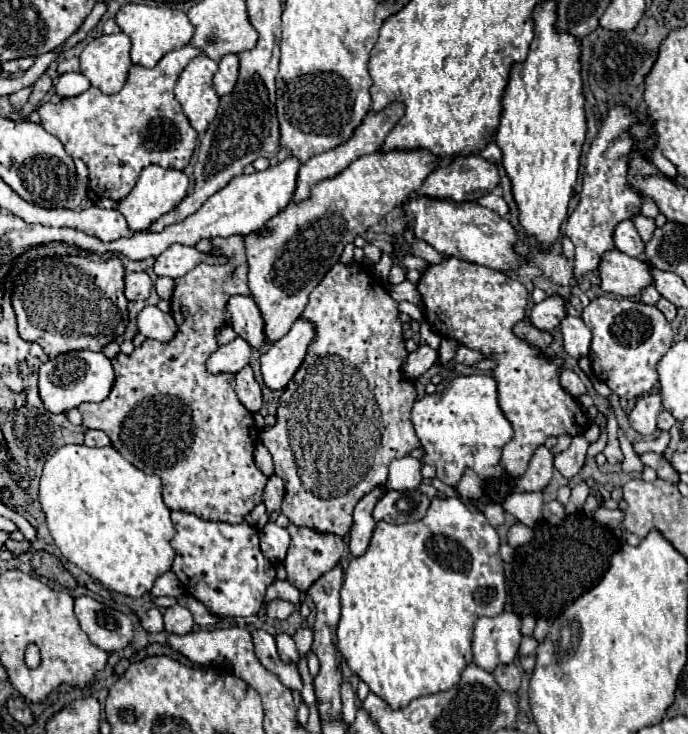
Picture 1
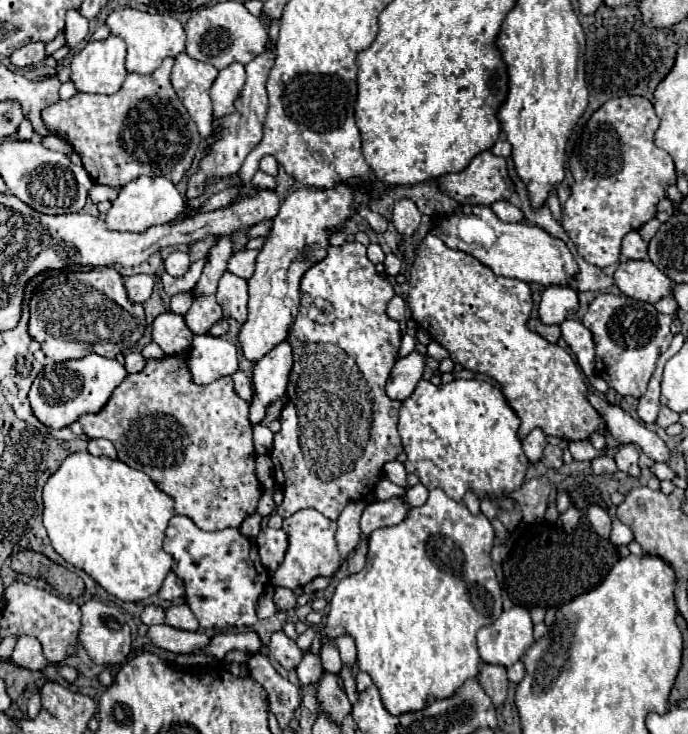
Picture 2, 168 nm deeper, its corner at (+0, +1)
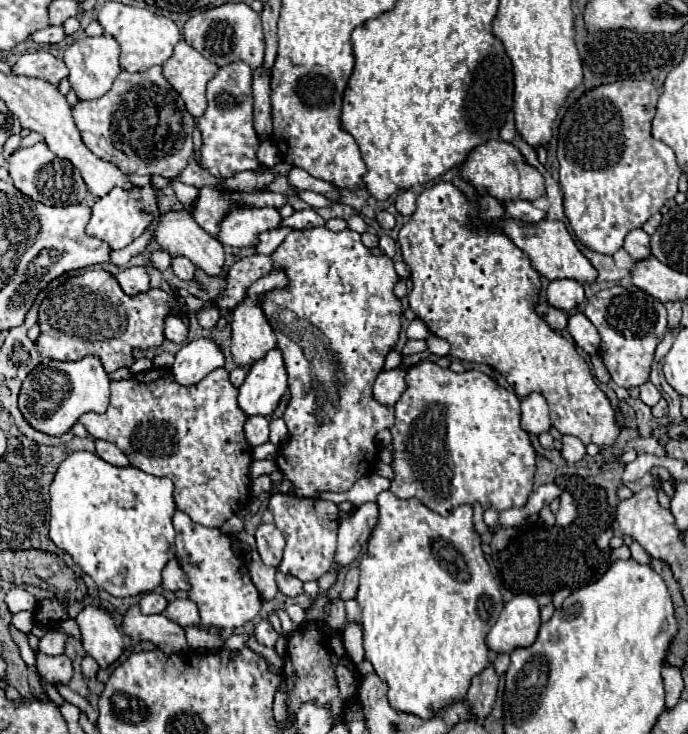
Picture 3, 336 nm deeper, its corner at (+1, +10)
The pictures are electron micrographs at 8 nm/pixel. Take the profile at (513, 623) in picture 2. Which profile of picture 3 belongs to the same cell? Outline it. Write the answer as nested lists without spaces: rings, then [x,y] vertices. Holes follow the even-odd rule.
[[[529,594],[513,596],[501,610],[499,620],[489,630],[485,642],[493,652],[513,652],[521,646],[531,646],[539,630],[539,604]]]

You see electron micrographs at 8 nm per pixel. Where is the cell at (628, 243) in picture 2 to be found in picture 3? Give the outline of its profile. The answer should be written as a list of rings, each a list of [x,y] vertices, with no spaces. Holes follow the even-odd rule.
[[[641,228],[631,230],[631,232],[625,236],[623,248],[633,256],[633,260],[649,258],[649,256],[651,256],[651,250],[649,250],[649,234],[643,232]]]

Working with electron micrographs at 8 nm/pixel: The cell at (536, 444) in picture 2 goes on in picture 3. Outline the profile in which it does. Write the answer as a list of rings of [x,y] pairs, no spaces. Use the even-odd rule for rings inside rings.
[[[531,394],[521,400],[521,428],[535,436],[549,432],[549,408],[541,394]]]

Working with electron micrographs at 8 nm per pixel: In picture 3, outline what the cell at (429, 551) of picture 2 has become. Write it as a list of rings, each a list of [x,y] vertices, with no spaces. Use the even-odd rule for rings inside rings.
[[[385,490],[379,494],[377,498],[379,504],[379,522],[369,538],[367,544],[367,554],[361,558],[359,568],[361,568],[361,576],[359,576],[359,588],[355,594],[355,600],[361,608],[361,628],[363,628],[363,642],[365,642],[365,660],[369,660],[375,668],[375,674],[387,684],[387,698],[391,708],[399,710],[399,712],[407,712],[407,714],[415,714],[421,718],[431,718],[435,714],[437,708],[453,702],[453,700],[463,700],[467,690],[469,690],[469,682],[473,676],[481,674],[487,666],[489,666],[489,658],[487,658],[487,646],[485,646],[485,636],[491,630],[493,622],[497,622],[501,608],[503,608],[503,600],[501,600],[501,590],[497,580],[493,578],[489,564],[483,556],[481,550],[481,536],[475,530],[473,524],[473,508],[471,506],[459,506],[455,508],[449,516],[441,516],[433,510],[429,510],[423,502],[419,502],[417,498],[411,500],[401,500],[397,498],[390,490]]]

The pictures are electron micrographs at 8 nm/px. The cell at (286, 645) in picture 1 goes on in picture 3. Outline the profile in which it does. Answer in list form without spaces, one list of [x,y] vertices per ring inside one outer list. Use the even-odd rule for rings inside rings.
[[[261,620],[261,622],[259,622],[259,626],[255,628],[255,636],[257,636],[257,640],[259,640],[261,644],[265,644],[265,646],[273,648],[273,646],[275,646],[275,642],[277,642],[277,638],[279,638],[281,634],[279,634],[279,632],[275,632],[275,628],[271,626],[271,622],[269,622],[269,620]]]

